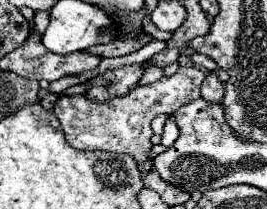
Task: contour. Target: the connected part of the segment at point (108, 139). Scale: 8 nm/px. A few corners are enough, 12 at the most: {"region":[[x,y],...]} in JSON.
{"region":[[181,66],[107,102],[61,96],[53,112],[77,150],[151,160],[151,122],[199,98]]}

